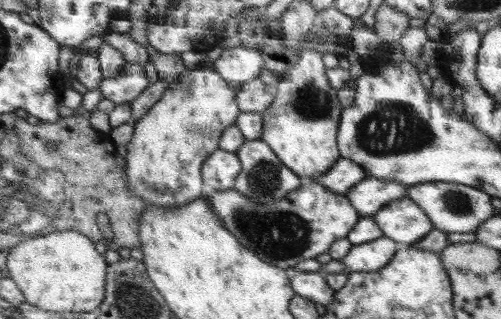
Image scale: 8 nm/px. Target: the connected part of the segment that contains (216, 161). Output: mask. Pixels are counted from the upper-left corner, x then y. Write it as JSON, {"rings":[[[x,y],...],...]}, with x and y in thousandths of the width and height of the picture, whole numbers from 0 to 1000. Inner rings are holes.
{"rings":[[[437,467],[407,508],[405,608],[417,614],[433,599],[465,592],[485,517],[471,476]]]}

